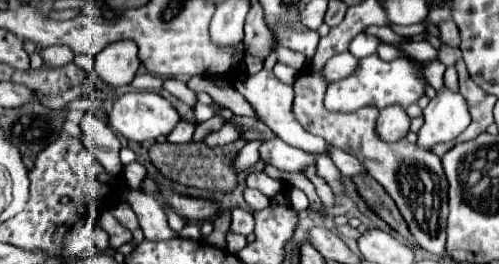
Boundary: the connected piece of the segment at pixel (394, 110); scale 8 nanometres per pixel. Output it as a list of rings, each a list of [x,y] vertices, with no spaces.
[[[390,105],[380,111],[376,131],[386,141],[398,141],[410,131],[410,117],[402,105]]]

